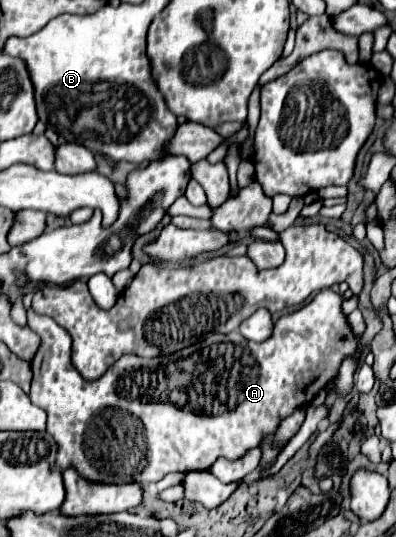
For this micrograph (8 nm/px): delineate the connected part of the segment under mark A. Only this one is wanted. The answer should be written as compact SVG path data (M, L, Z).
M324 289L302 309L280 317L274 323L272 335L262 343L246 341L236 331L226 335L212 333L196 345L168 357L148 359L124 355L96 381L82 379L72 365L70 335L56 325L56 321L28 307L28 327L42 337L40 351L32 361L34 381L30 399L48 413L46 431L58 443L58 467L64 471L72 465L84 479L98 483L154 483L172 471L206 471L220 457L228 461L240 459L258 445L262 433L276 431L280 421L288 417L294 407L312 401L314 395L338 375L338 367L346 355L362 351L360 339L352 333L340 303L342 295Z

